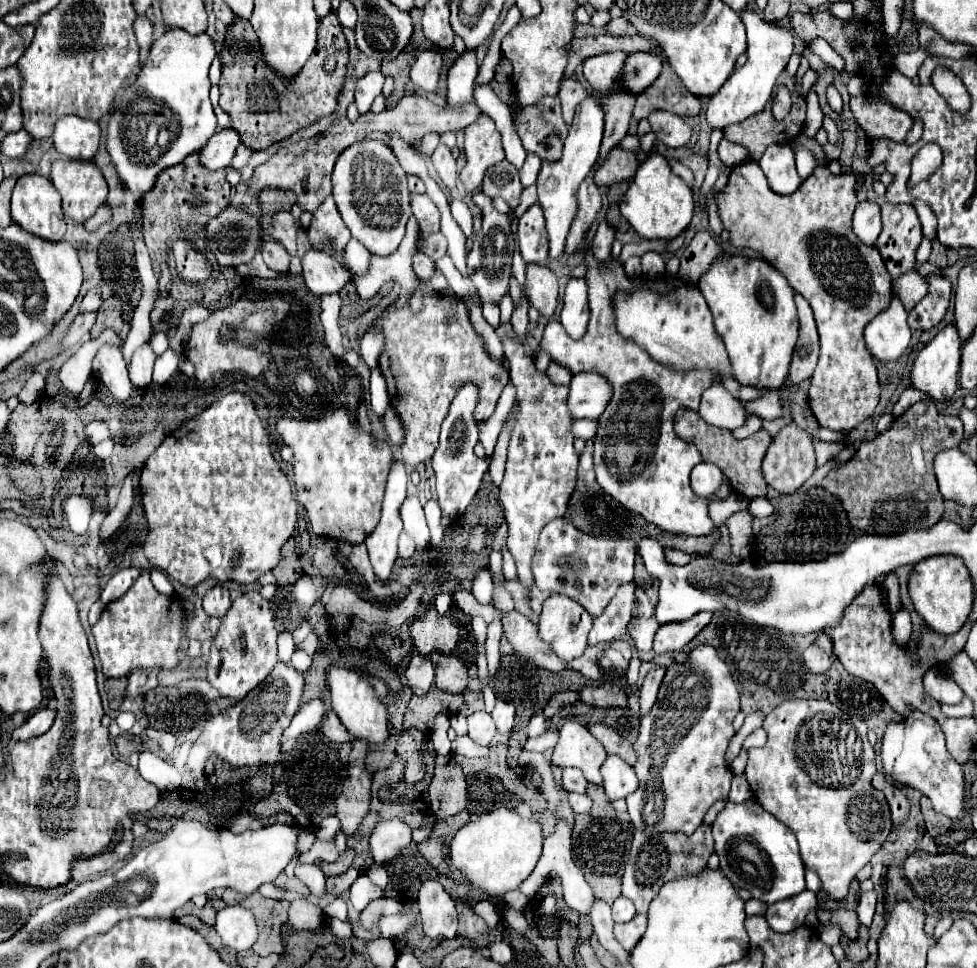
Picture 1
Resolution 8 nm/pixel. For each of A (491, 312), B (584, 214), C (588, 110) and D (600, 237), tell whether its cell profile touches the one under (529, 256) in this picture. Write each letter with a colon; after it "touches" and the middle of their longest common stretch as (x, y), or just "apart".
A: apart
B: apart
C: touches (545, 229)
D: apart

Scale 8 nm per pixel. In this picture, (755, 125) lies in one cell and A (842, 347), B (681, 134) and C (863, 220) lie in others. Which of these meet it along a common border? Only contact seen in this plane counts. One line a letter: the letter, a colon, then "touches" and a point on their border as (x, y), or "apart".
A: touches (795, 136)
B: apart
C: apart

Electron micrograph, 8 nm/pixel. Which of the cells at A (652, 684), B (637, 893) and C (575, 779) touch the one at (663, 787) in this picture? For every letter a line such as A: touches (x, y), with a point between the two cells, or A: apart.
A: touches (657, 694)
B: touches (667, 831)
C: apart

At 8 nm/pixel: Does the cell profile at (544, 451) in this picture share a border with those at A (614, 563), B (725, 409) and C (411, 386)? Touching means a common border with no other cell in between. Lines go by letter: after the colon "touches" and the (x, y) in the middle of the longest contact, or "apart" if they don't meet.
A: touches (536, 547)
B: apart
C: touches (508, 371)

